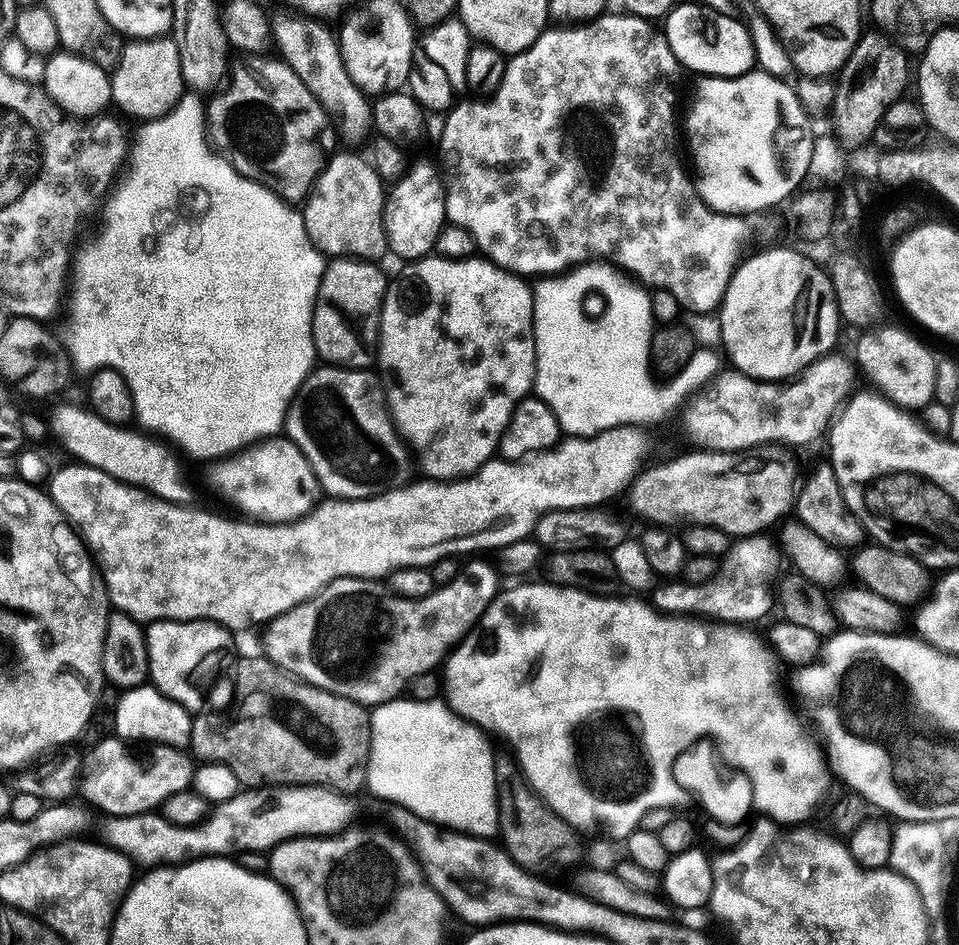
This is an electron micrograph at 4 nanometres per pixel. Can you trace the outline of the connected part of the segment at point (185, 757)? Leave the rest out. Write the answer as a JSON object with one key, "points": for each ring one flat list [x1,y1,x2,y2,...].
{"points":[[111,739,100,740,83,753,78,785,79,795,84,795,105,817,142,816,159,809,170,794,189,791,194,760,185,749,153,744,139,760,125,741]]}

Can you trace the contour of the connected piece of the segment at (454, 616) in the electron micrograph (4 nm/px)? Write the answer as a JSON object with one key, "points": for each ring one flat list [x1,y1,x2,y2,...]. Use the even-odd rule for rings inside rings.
{"points":[[484,558,469,560,472,561,466,564,467,571,469,568,476,572,473,580,467,574,461,574,449,584,437,587,426,598,417,600,395,596,383,583,374,580,347,576,330,582,306,602,295,604,286,610,286,614,278,614,263,625,263,655,297,680,304,680,316,688,365,706,397,699,407,689,409,682,418,678,418,674,426,674,443,665,449,652,476,627,501,587,501,577,489,561,487,564]]}

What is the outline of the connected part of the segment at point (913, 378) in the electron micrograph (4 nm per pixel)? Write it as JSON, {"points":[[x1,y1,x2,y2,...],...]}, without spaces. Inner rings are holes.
{"points":[[876,326,859,333,860,341,856,344,854,364,864,371,871,387,885,396,892,404,905,410,923,410,933,403,934,370,937,357,916,336,911,336,904,328,884,328]]}

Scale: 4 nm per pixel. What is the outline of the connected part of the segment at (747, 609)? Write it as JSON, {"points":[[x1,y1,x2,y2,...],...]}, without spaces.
{"points":[[761,534,737,539,719,561,716,573,704,584,689,584,682,580,659,583,650,596,653,607,666,614,683,614,741,626,762,619,771,608,773,611,774,585,781,575,782,552,777,541,769,536]]}

